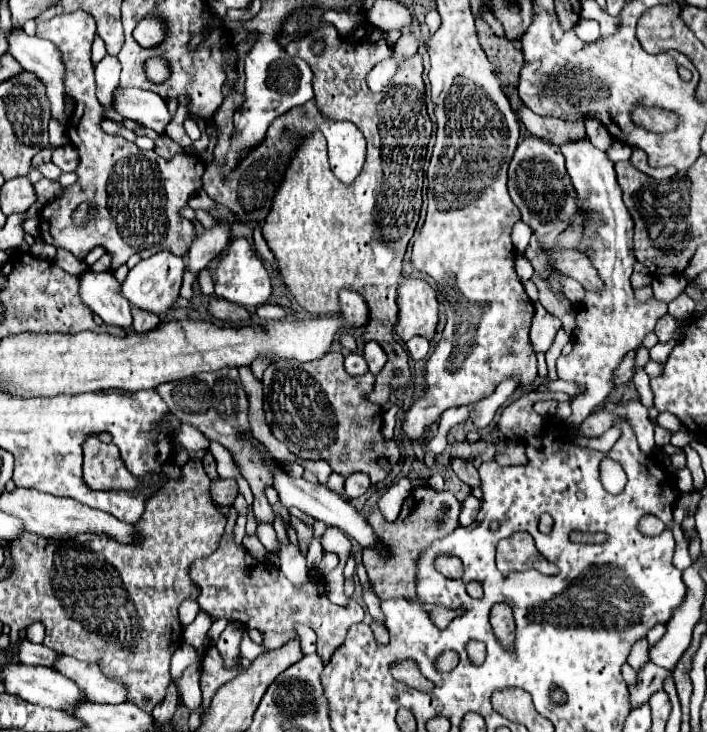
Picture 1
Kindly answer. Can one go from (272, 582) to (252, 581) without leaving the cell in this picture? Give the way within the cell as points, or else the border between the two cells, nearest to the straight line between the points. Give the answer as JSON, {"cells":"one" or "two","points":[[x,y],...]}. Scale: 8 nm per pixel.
{"cells":"one","points":[[262,576]]}

